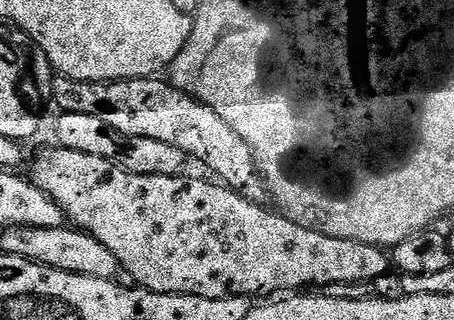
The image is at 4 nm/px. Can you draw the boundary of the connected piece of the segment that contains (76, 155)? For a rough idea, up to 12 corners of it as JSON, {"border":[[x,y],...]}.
{"border":[[59,147],[32,184],[151,293],[387,277],[215,180]]}

